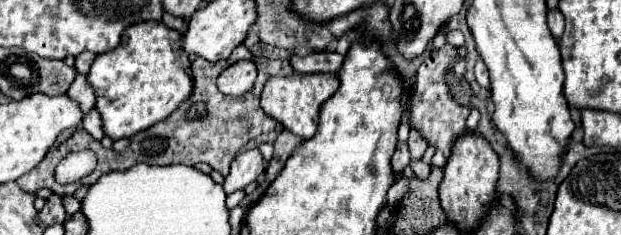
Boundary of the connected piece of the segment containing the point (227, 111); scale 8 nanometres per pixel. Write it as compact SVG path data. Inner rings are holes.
M244 45L236 47L236 49L232 51L232 55L230 55L228 59L224 59L224 61L218 61L218 63L210 63L210 61L206 61L206 59L200 59L200 57L198 57L198 59L194 61L194 65L192 65L192 81L194 81L194 87L192 87L192 93L190 93L190 97L188 97L188 99L186 99L186 101L184 101L184 103L182 103L182 105L180 105L180 107L178 107L178 109L176 109L176 111L174 111L174 113L172 113L172 115L170 115L170 117L168 117L166 121L162 121L162 123L158 123L158 125L152 125L150 129L146 129L146 131L140 131L140 133L136 133L134 137L130 137L130 145L128 145L128 149L126 149L124 153L116 153L114 149L104 149L104 147L100 145L100 141L96 141L96 139L94 139L94 137L92 137L90 133L86 133L86 131L76 131L76 133L72 135L72 139L68 139L68 141L66 141L66 143L64 143L62 147L50 149L50 151L48 151L48 155L46 155L44 159L42 159L42 163L40 163L40 165L38 165L36 169L32 169L30 173L22 175L22 177L20 177L20 179L18 179L16 183L18 183L18 185L20 185L22 189L24 189L24 191L28 191L28 193L34 193L34 191L38 191L38 189L42 189L42 187L48 187L48 189L52 189L52 191L54 191L56 195L72 195L72 193L74 193L74 191L76 191L76 189L78 189L80 185L92 185L92 183L94 183L94 181L96 181L96 179L98 179L100 175L104 175L104 173L108 173L108 171L118 171L118 169L130 169L130 167L132 167L134 163L150 163L150 165L174 165L174 163L182 163L182 165L196 165L196 163L202 163L202 161L204 161L204 163L208 163L208 165L210 165L212 169L220 171L220 173L222 173L222 175L226 177L226 175L228 175L228 169L230 169L230 163L232 163L232 159L236 157L236 153L238 153L238 151L240 151L240 149L242 149L242 147L244 147L244 145L246 145L246 143L248 143L250 139L254 139L254 137L258 137L258 135L262 135L262 133L270 133L270 131L274 131L274 129L276 129L276 121L274 121L274 119L272 119L270 115L266 115L266 113L262 111L262 107L260 107L260 93L262 93L262 87L264 87L264 83L266 83L266 81L268 81L270 77L274 77L274 75L290 75L292 71L294 71L294 69L292 69L290 61L286 61L286 59L284 59L284 61L280 61L280 59L262 59L262 57L254 57L254 55L252 55L252 53L250 53L250 51L248 51L248 49L244 47ZM242 59L250 59L250 61L258 63L258 79L254 81L252 89L250 89L250 91L246 91L244 95L238 95L238 97L234 97L234 95L224 95L224 93L220 93L220 91L218 91L218 87L216 87L216 79L218 79L218 75L220 75L220 73L222 73L222 71L224 71L226 67L230 67L230 65L234 65L236 61L242 61ZM174 131L176 131L178 135L182 135L182 133L186 133L186 131L188 131L188 135L190 135L190 137L188 137L188 139L184 139L184 141L178 141L178 139L174 139ZM84 149L92 149L92 151L96 151L96 155L98 155L98 165L96 165L96 169L94 169L94 171L92 171L90 175L86 175L84 179L80 179L78 183L72 183L72 185L60 185L60 183L56 183L56 181L54 181L54 167L58 165L58 161L60 161L60 159L64 159L64 157L66 157L68 153L74 153L74 151L84 151Z

